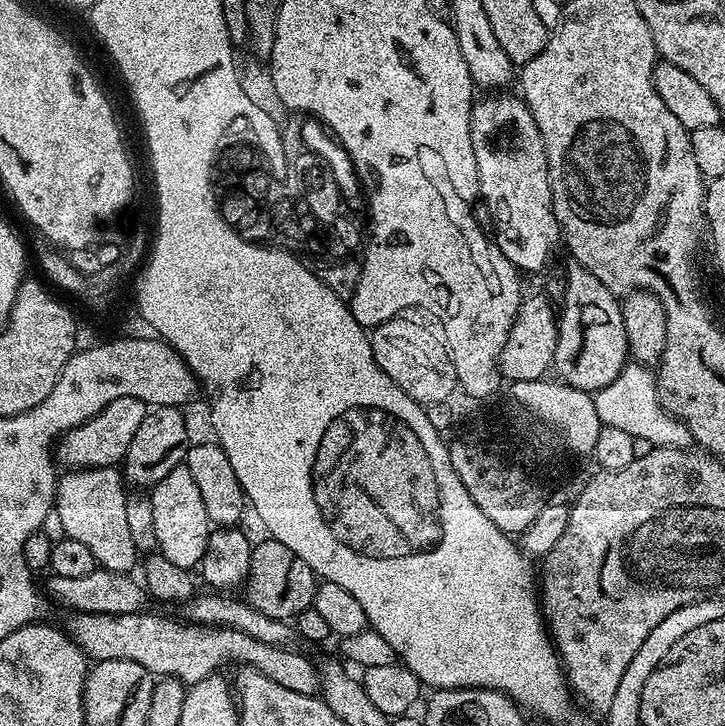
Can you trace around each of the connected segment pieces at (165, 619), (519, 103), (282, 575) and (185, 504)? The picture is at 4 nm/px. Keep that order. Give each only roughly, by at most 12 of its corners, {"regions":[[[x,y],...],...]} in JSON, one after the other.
{"regions":[[[145,610],[76,612],[93,661],[138,662],[185,686],[223,664],[315,696],[319,667],[230,627]],[[519,95],[470,114],[501,256],[536,272],[556,228],[546,146]],[[290,546],[252,549],[246,601],[295,621],[318,577]],[[186,466],[150,489],[159,555],[195,569],[210,521]]]}

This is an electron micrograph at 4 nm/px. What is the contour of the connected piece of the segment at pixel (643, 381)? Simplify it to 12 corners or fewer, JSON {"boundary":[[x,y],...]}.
{"boundary":[[630,362],[593,395],[603,427],[659,448],[693,445],[657,397],[655,373]]}

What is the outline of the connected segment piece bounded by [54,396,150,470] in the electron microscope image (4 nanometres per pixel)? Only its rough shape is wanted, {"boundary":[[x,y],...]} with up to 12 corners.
{"boundary":[[114,398],[55,441],[68,470],[127,457],[149,405]]}

